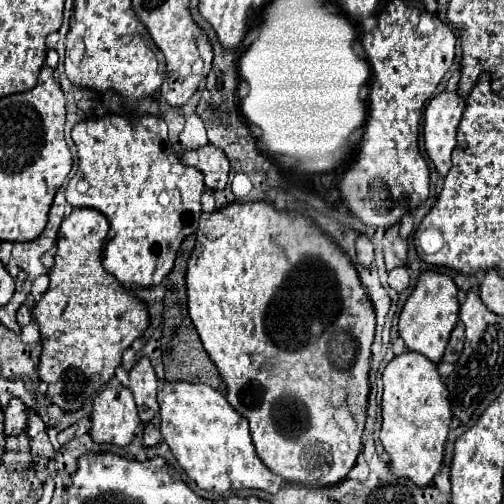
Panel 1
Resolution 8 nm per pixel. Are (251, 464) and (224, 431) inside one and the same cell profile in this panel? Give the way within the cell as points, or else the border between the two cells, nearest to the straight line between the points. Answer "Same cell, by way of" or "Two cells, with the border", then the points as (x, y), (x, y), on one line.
Same cell, by way of (246, 448)

